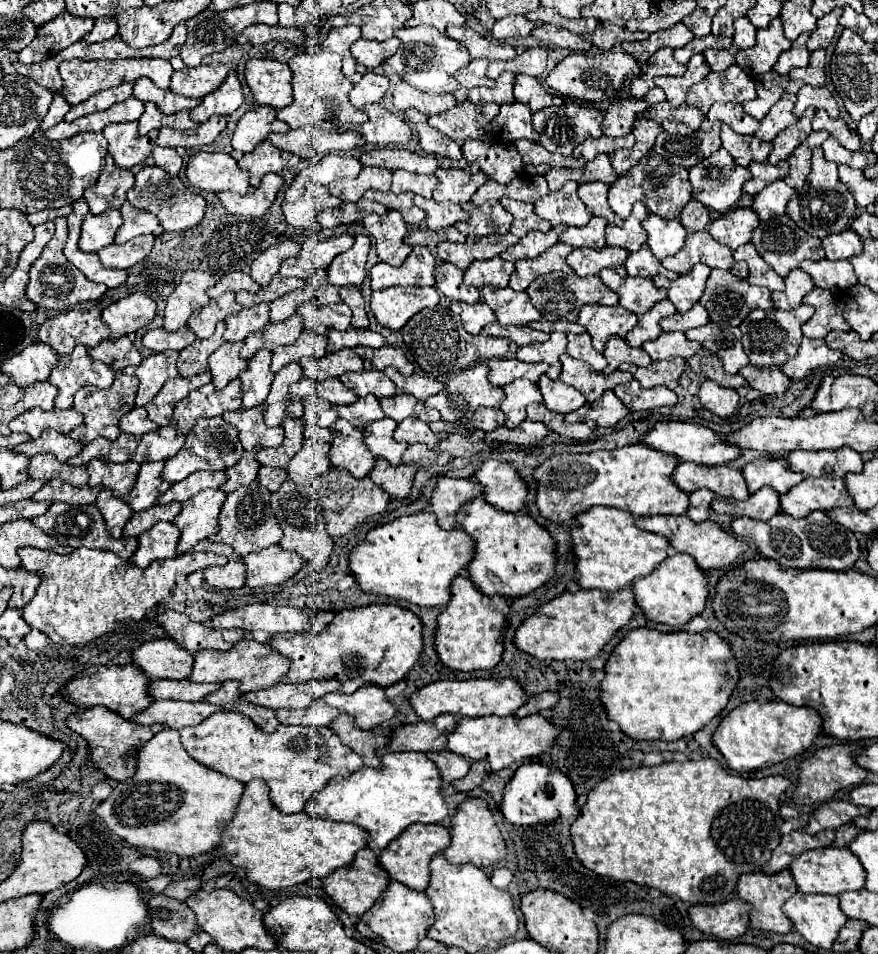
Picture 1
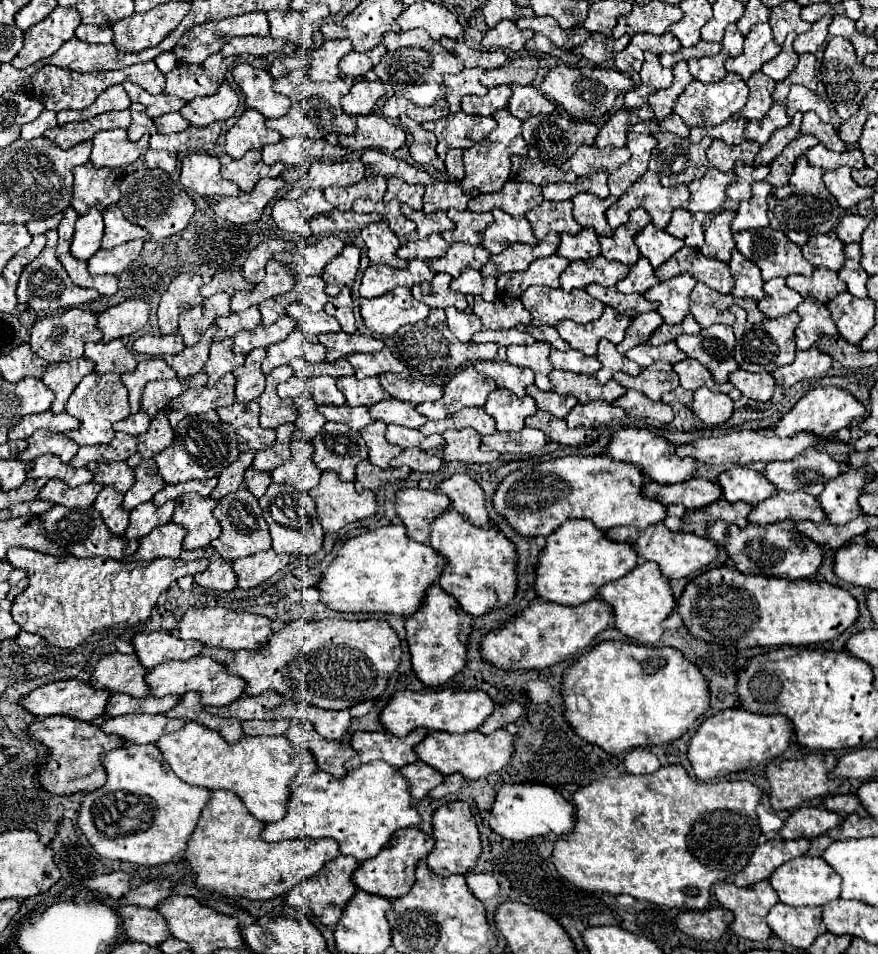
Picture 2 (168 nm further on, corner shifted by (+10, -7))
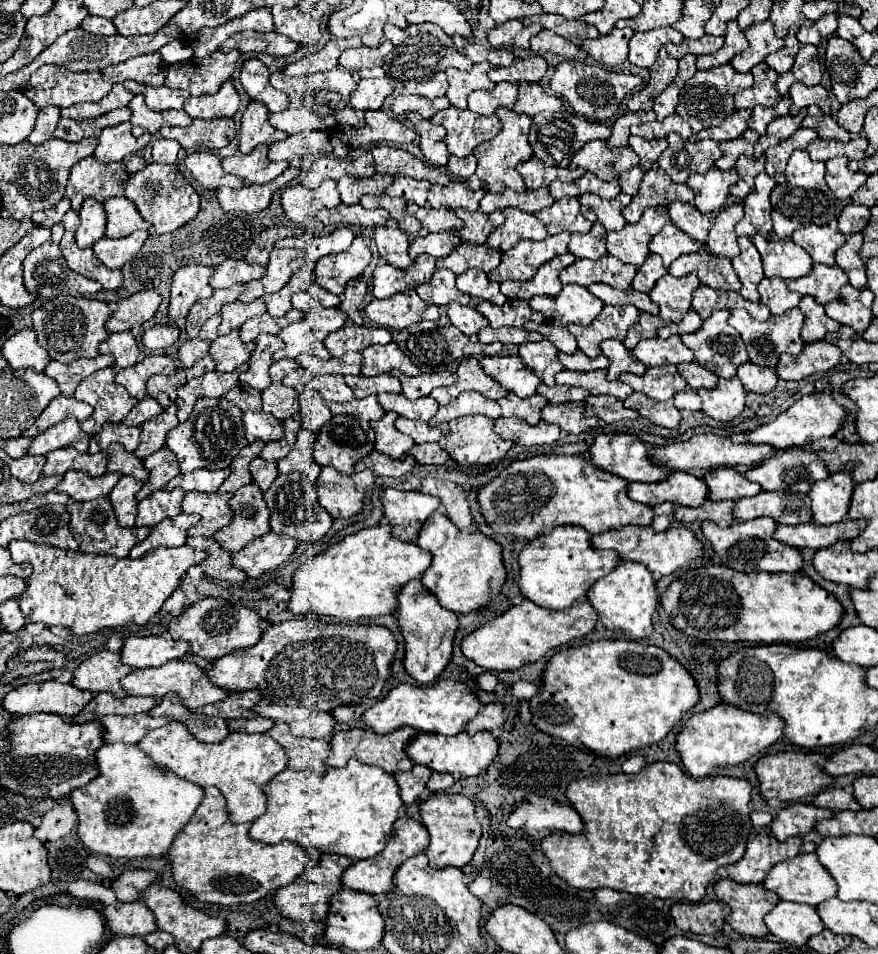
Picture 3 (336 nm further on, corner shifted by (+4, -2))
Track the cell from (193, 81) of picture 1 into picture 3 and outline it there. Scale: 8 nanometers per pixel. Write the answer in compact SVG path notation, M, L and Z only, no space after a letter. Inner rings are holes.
M238 49L228 53L214 51L212 57L206 59L188 59L182 63L174 63L168 69L166 85L172 89L186 89L190 95L216 93L224 81L230 79L236 67L236 59L240 57Z

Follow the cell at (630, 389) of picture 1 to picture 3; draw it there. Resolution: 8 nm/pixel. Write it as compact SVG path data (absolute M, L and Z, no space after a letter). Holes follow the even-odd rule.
M634 391L628 399L624 399L624 405L628 409L636 409L642 417L650 419L652 423L668 427L668 429L678 427L680 417L682 417L672 399L668 399L668 401L654 401L648 395L638 393L638 391Z

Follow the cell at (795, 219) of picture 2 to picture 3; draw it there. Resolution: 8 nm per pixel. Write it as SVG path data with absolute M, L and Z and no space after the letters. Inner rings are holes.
M798 149L792 153L788 165L786 165L786 183L776 185L770 201L772 201L772 221L774 221L774 233L780 239L792 237L792 233L800 225L828 225L836 219L836 197L832 195L830 187L824 181L826 167L822 161L812 161L806 151Z

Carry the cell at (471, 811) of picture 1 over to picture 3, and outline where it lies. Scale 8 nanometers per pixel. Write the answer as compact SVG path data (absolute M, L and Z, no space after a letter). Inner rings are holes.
M438 793L438 795L428 795L426 801L422 801L420 805L420 815L422 815L422 823L430 833L430 845L426 847L426 855L430 859L430 867L436 869L444 869L444 867L464 867L476 847L478 841L482 837L480 831L480 823L474 815L474 803L464 797L464 795L456 795L456 793Z

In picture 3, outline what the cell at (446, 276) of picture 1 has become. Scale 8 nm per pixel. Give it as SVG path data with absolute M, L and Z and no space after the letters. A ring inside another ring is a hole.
M436 269L432 279L428 283L422 283L420 287L416 287L418 295L426 301L426 303L434 303L434 305L448 305L452 301L458 301L460 305L468 305L470 297L462 291L458 291L456 287L456 275L452 271L446 269Z

